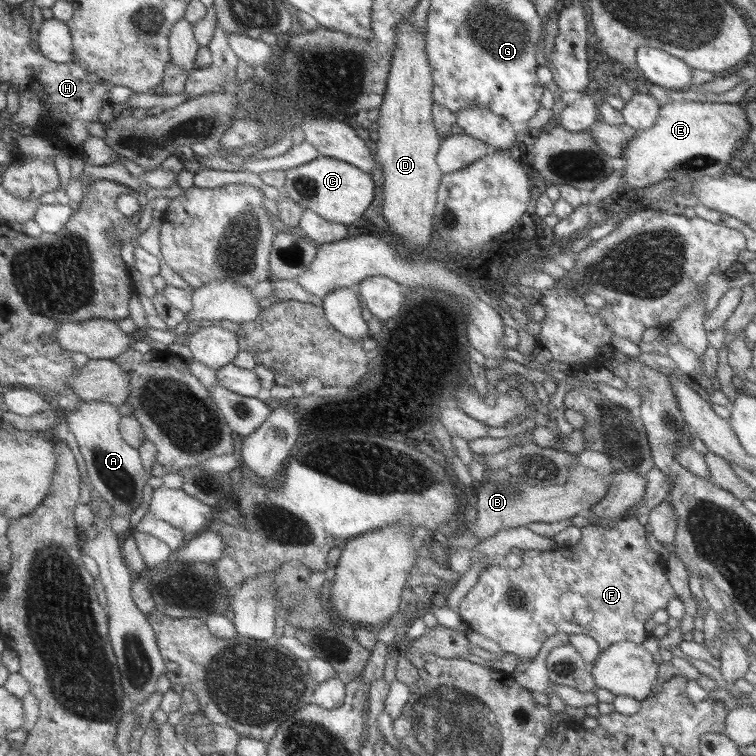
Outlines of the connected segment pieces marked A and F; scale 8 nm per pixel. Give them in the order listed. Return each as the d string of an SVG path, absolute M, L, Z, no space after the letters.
M104 400L83 401L81 405L78 410L72 413L68 412L66 419L86 460L91 483L97 494L114 508L112 517L126 516L130 518L144 504L144 500L147 499L148 492L151 490L152 472L146 470L146 466L142 464L142 458L140 458L142 450L134 448L122 435L121 423L125 418L118 406Z
M626 516L618 524L613 524L613 526L609 526L609 528L603 528L595 524L584 526L581 528L580 540L572 547L560 547L555 548L553 551L546 552L524 551L522 566L518 566L518 568L510 568L506 565L496 563L495 566L491 566L487 570L482 571L482 574L479 574L476 584L468 591L468 594L460 600L457 612L469 624L469 628L474 629L478 634L482 634L482 636L486 638L490 638L490 640L494 640L504 652L518 656L523 664L531 661L537 655L540 646L546 638L552 636L555 632L565 632L569 634L582 633L591 636L599 644L602 651L610 645L622 641L642 644L642 642L647 639L644 623L650 620L654 612L666 608L668 601L672 597L680 598L675 594L672 585L668 582L665 573L667 569L666 561L662 556L659 556L652 550L648 541L646 541L646 534L644 525L639 523L635 516Z

